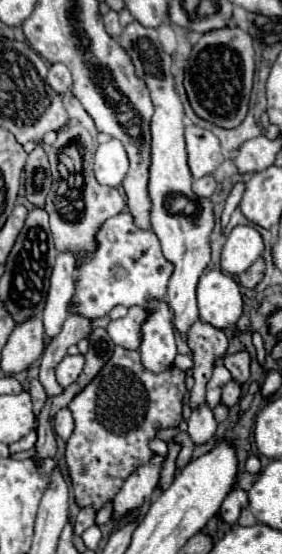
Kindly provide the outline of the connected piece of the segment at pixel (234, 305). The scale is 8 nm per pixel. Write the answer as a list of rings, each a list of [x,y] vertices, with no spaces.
[[[205,271],[201,275],[197,303],[199,317],[217,329],[235,329],[243,313],[239,283],[223,271]]]

